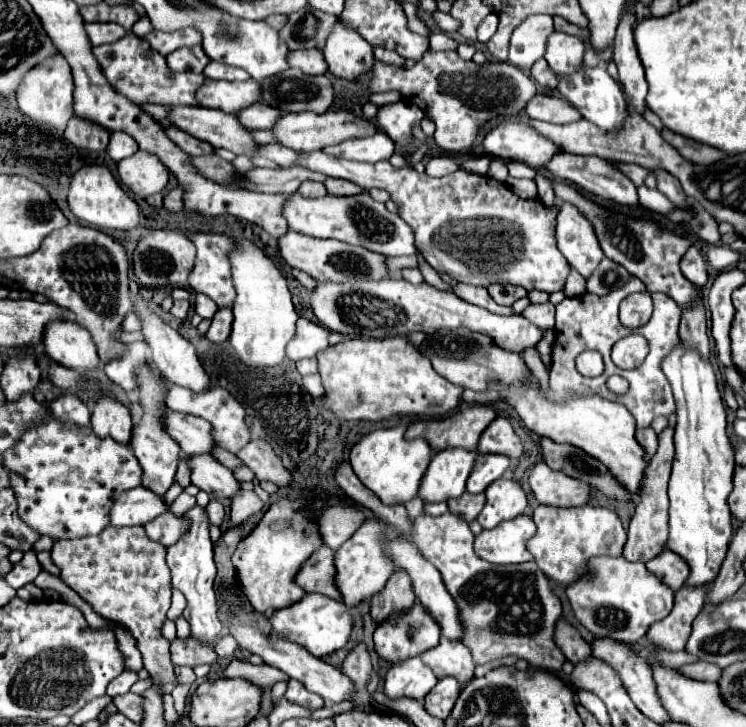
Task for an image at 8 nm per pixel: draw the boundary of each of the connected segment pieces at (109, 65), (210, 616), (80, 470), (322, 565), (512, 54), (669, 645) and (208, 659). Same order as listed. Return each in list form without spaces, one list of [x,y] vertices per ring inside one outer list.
[[[129,33],[113,43],[93,47],[93,55],[101,65],[103,75],[111,83],[115,91],[125,95],[133,103],[159,103],[159,105],[197,105],[193,99],[193,93],[197,91],[197,85],[205,81],[203,75],[195,73],[171,73],[165,57],[159,53],[153,53],[141,37]]]
[[[201,505],[191,507],[183,517],[191,523],[191,527],[187,529],[187,533],[181,535],[181,539],[177,543],[167,547],[167,565],[169,565],[171,577],[173,577],[171,583],[187,599],[187,609],[185,609],[183,617],[191,625],[191,637],[215,647],[223,625],[217,619],[217,601],[215,601],[215,591],[213,591],[215,563],[213,563],[213,543],[209,539],[209,519],[207,519],[205,507],[201,507]]]
[[[51,417],[39,429],[25,433],[25,437],[21,437],[21,441],[5,453],[5,465],[9,465],[11,471],[11,489],[19,503],[19,517],[37,533],[55,539],[77,539],[101,533],[107,527],[109,505],[113,505],[125,489],[141,483],[141,467],[129,447],[117,445],[117,441],[109,437],[99,439],[91,429],[61,425]]]
[[[323,545],[317,549],[313,557],[301,567],[301,573],[297,575],[297,583],[307,593],[323,593],[333,599],[341,599],[341,591],[335,583],[335,555],[329,545]]]
[[[529,15],[511,35],[509,41],[509,63],[519,69],[531,69],[537,59],[545,53],[547,35],[553,33],[553,17],[551,15]]]
[[[685,589],[685,593],[677,593],[673,613],[669,613],[665,621],[657,621],[657,625],[649,627],[649,633],[645,635],[647,643],[669,653],[683,651],[691,635],[691,623],[703,605],[705,589]]]
[[[191,637],[181,641],[175,639],[171,643],[171,661],[173,665],[187,665],[187,667],[197,667],[201,663],[213,663],[217,659],[217,653],[209,649],[209,645],[197,645]]]

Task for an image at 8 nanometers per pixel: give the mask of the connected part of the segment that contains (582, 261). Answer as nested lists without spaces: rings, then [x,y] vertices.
[[[563,201],[557,213],[557,245],[571,267],[575,267],[583,277],[593,273],[595,265],[603,259],[597,235],[591,221],[575,207]]]

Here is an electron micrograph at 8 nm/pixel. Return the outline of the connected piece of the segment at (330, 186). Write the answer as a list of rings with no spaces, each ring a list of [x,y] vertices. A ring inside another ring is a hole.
[[[329,177],[329,179],[325,179],[323,185],[327,187],[327,191],[329,191],[331,195],[351,195],[351,193],[361,193],[361,187],[353,185],[351,181],[345,181],[345,179],[333,179],[333,177]]]

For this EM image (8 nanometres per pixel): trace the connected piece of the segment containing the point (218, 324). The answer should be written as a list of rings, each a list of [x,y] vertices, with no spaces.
[[[219,309],[211,321],[211,327],[209,331],[205,333],[205,337],[211,341],[211,343],[223,343],[229,333],[231,333],[231,323],[233,323],[233,313],[231,309]]]

